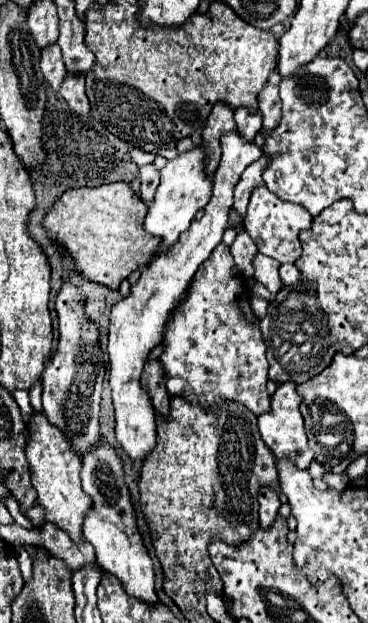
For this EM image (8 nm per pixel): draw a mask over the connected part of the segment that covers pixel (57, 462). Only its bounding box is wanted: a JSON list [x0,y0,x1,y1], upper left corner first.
[26,412,90,540]

